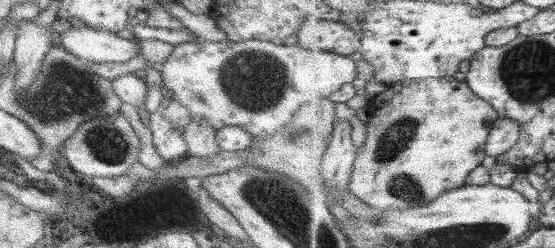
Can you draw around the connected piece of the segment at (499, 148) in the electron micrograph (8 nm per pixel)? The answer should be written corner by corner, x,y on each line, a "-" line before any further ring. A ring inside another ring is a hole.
500,117
491,129
486,144
486,153
496,158
506,154
517,146
520,136
522,136
522,126
519,121

